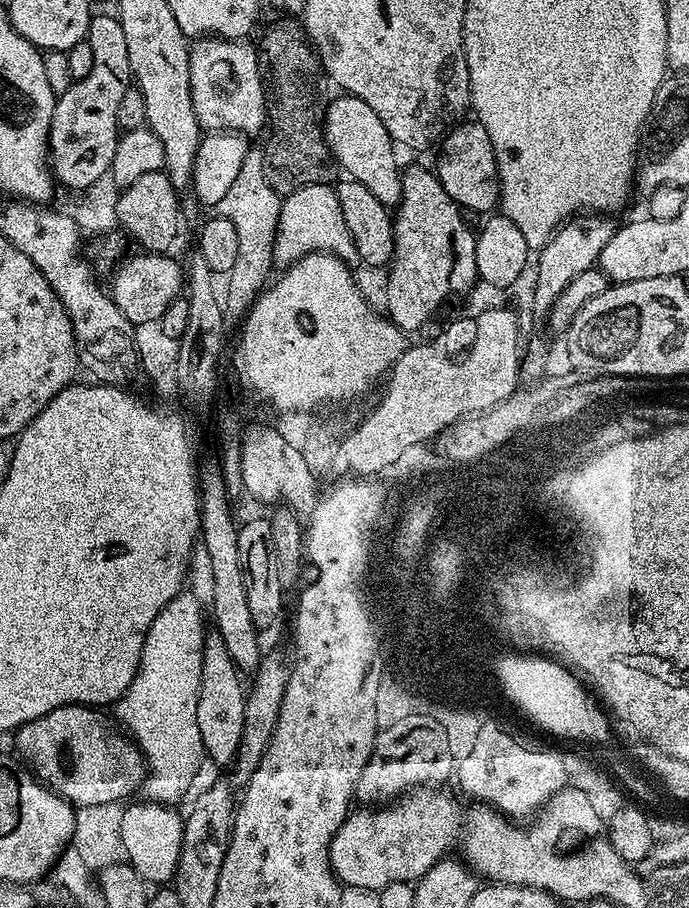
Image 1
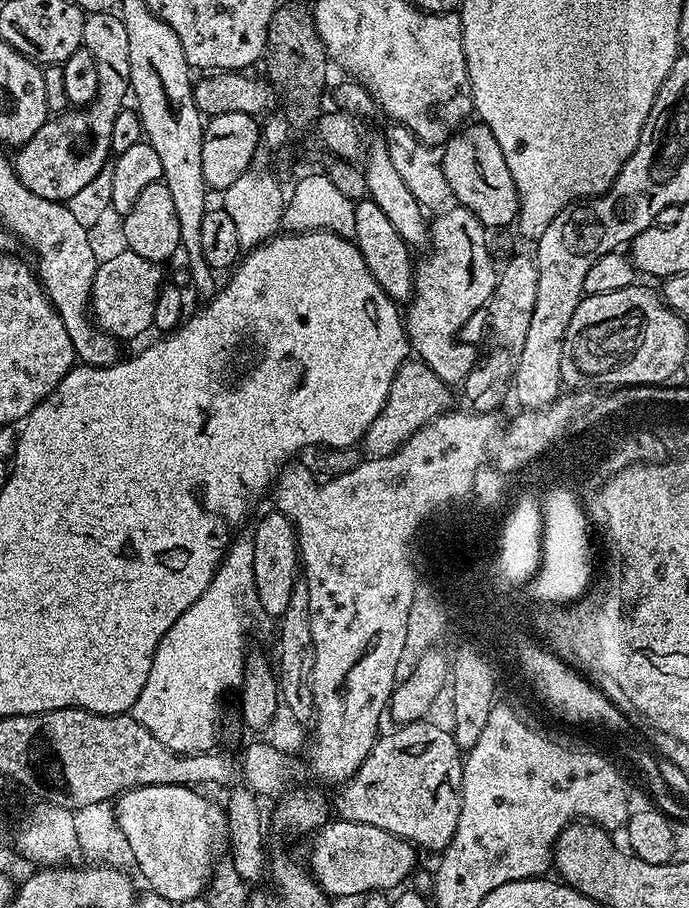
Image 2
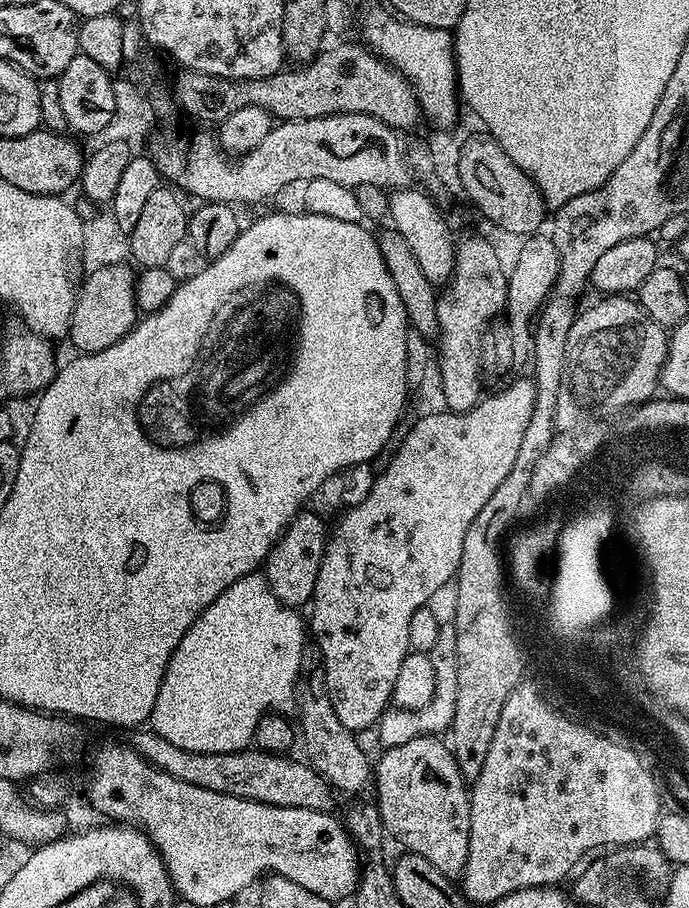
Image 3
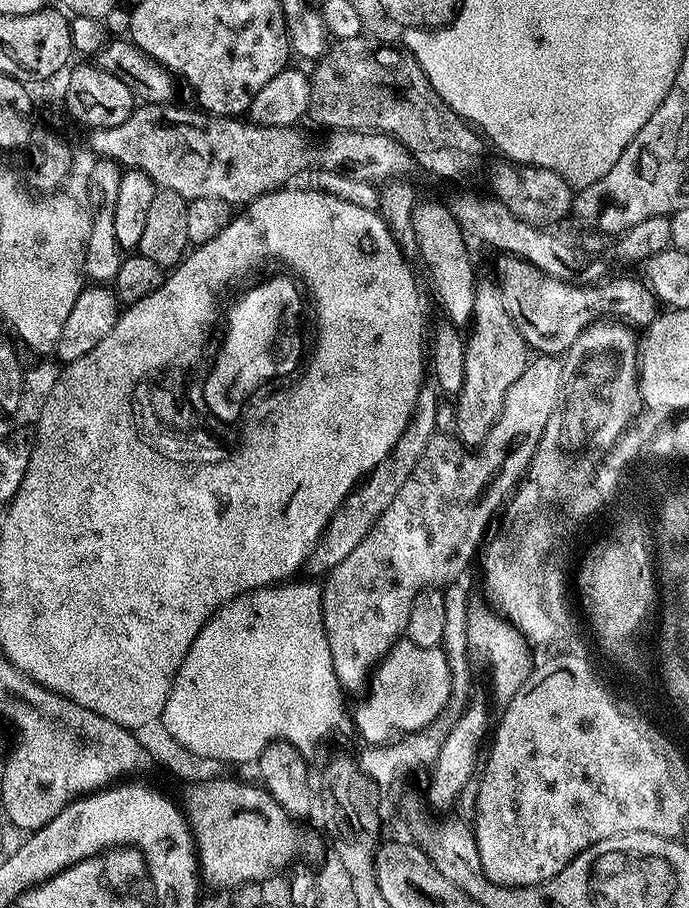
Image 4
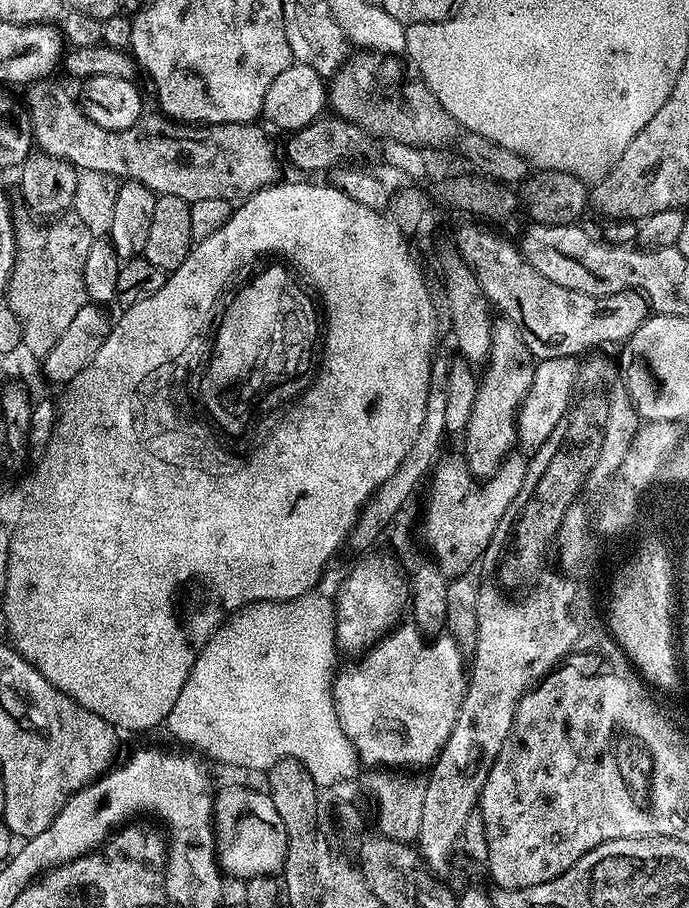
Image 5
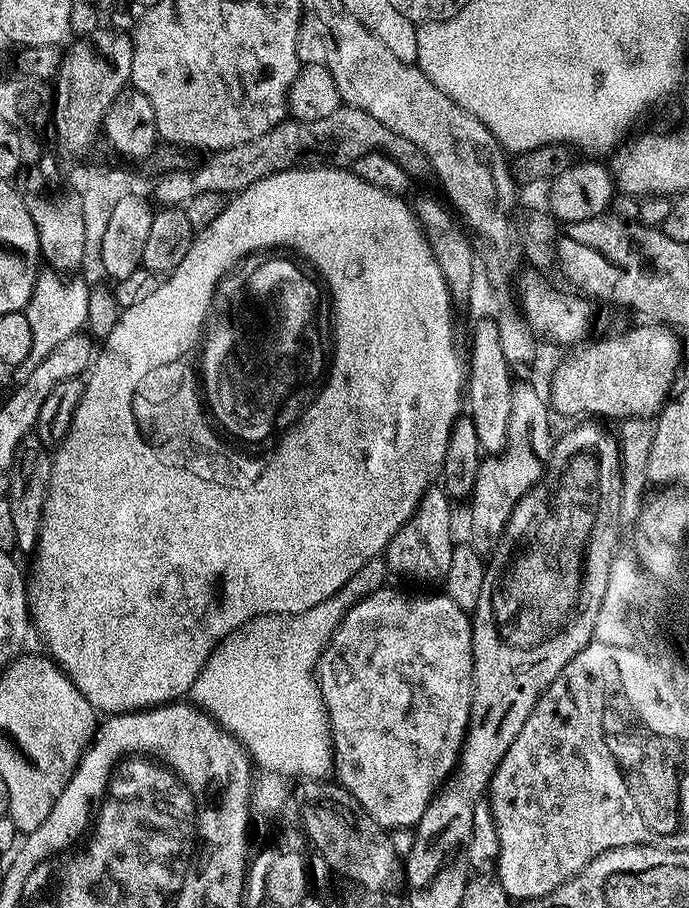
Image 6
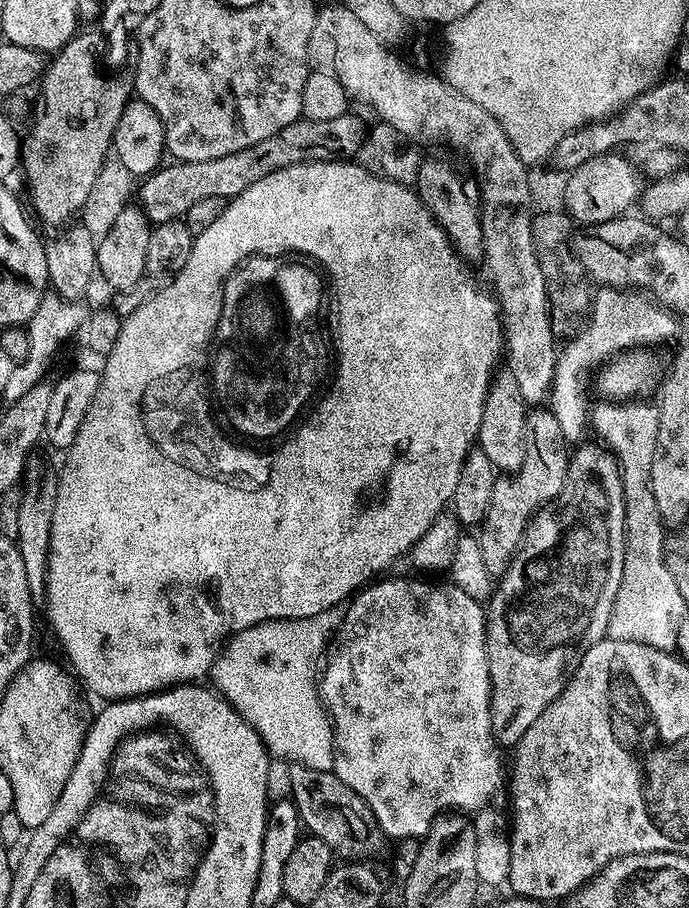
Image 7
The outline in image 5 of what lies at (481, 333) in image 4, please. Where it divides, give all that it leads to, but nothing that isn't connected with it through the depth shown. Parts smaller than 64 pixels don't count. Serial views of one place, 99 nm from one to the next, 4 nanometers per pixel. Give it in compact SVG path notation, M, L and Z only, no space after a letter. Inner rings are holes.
M497 319L492 325L492 353L486 364L486 382L481 383L464 432L464 452L468 455L466 467L473 477L495 477L501 471L500 463L518 444L518 417L538 363L524 341L524 333L515 323Z

